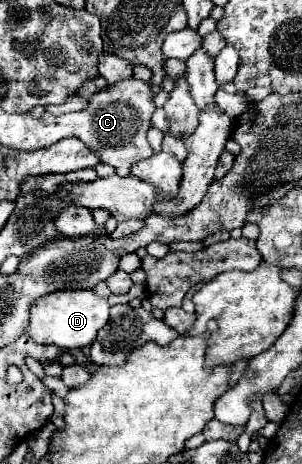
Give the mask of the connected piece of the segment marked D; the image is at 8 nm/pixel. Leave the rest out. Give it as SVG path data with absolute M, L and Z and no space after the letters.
M66 289L50 293L30 309L30 337L38 343L54 343L62 349L80 349L96 339L96 333L110 319L110 303L94 289Z

